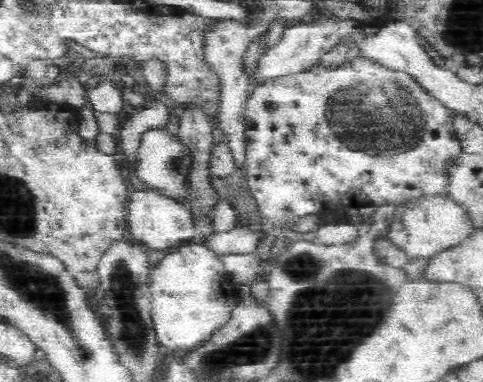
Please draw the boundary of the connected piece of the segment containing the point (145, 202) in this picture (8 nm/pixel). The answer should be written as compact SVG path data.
M132 191L127 203L128 237L136 243L144 245L148 250L172 250L185 243L191 243L198 235L196 223L192 217L191 207L187 202L180 201L174 196L168 196L162 191Z

